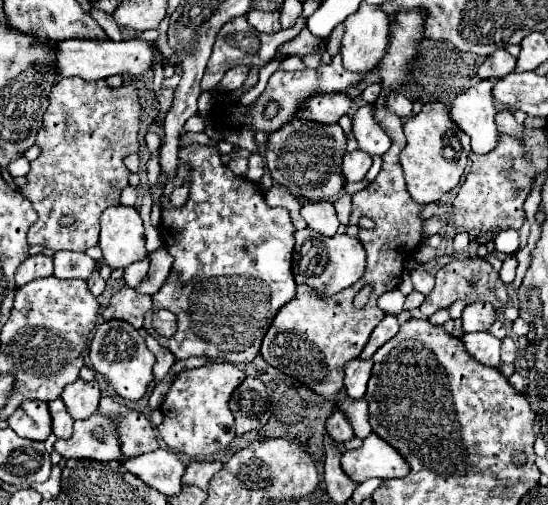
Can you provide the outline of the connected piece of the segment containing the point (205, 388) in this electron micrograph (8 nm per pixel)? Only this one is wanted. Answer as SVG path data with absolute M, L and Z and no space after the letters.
M213 362L205 368L181 370L159 406L163 422L157 430L165 446L175 454L185 454L193 460L205 460L207 456L225 450L235 438L235 416L229 410L229 398L245 376L243 370L229 362Z

